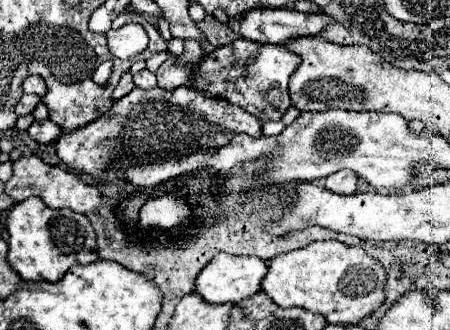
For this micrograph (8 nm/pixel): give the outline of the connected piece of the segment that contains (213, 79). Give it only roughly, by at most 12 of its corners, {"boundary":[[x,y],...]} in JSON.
{"boundary":[[234,39],[192,67],[188,87],[260,121],[290,107],[300,57]]}

